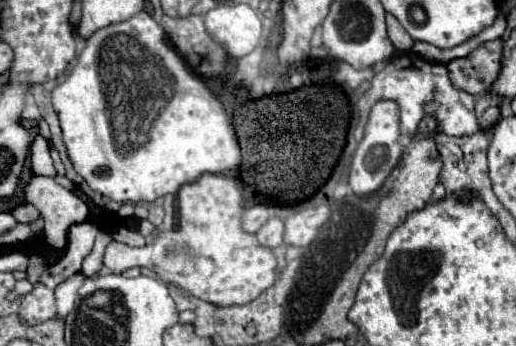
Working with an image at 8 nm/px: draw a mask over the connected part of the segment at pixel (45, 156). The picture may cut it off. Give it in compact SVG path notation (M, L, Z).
M41 135L33 137L31 147L29 147L29 155L31 155L33 173L47 175L47 177L55 177L57 175L57 171L53 167L53 161L51 161L51 155L49 155L49 149L47 149L47 141Z

